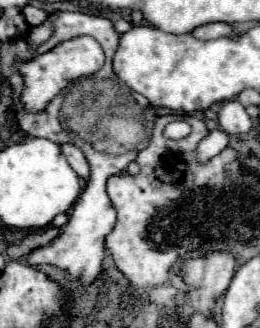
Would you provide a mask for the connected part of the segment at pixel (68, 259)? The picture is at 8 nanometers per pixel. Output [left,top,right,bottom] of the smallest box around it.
[28,153,126,283]

